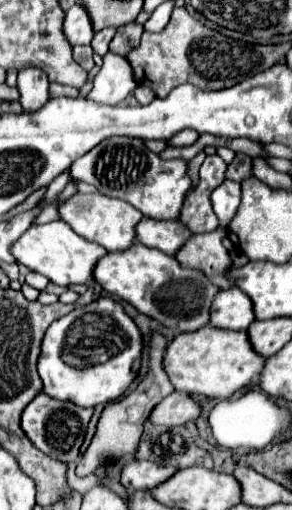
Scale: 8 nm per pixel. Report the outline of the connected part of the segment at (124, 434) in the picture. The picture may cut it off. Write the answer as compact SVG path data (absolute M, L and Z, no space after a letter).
M152 331L150 333L150 341L148 341L148 375L138 383L136 389L132 389L128 393L128 397L124 397L122 401L114 401L114 403L108 403L102 411L102 417L98 421L98 429L96 429L96 435L88 447L88 451L84 453L84 457L78 461L76 467L76 474L80 477L86 477L93 474L96 471L96 467L100 465L102 459L106 457L114 457L114 459L120 459L124 455L134 455L136 451L136 443L140 439L140 431L148 419L148 411L152 409L152 405L160 403L160 399L168 397L174 387L168 383L168 375L164 373L162 369L162 355L164 355L164 349L168 345L168 339L160 333L160 331Z

